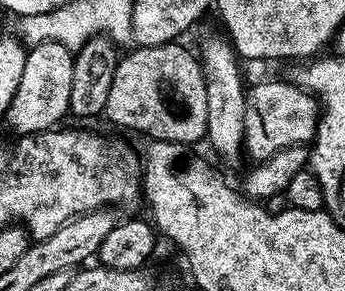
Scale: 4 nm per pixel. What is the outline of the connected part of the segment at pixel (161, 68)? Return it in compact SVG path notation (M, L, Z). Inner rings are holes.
M170 43L167 45L142 45L134 48L134 53L129 53L118 60L115 67L115 75L111 79L111 91L107 94L107 107L104 111L104 116L109 117L109 121L113 125L118 125L121 129L134 129L137 133L142 133L145 139L155 141L174 141L180 145L192 146L193 141L202 140L207 131L207 87L205 86L205 76L201 70L201 63L196 52L193 53L189 49L184 49L181 43Z

